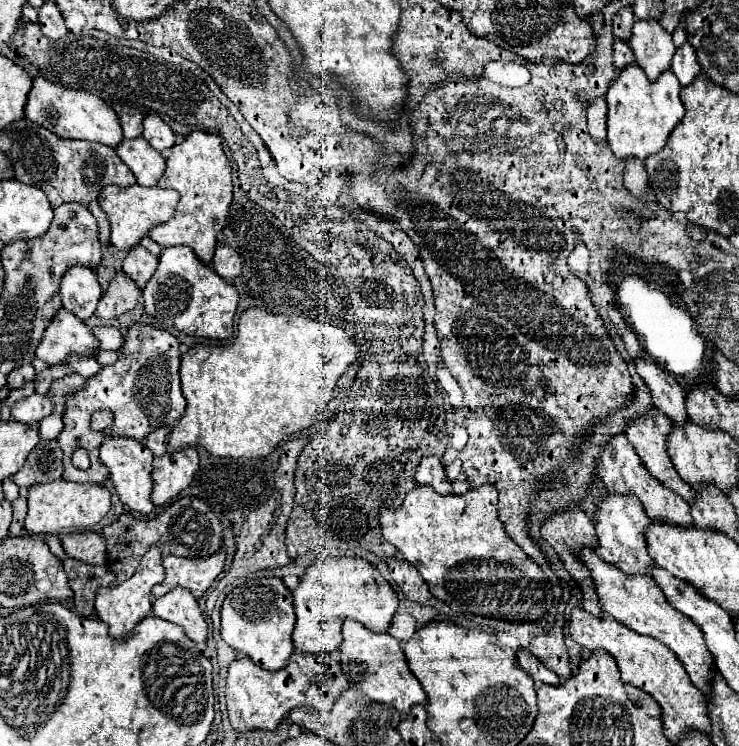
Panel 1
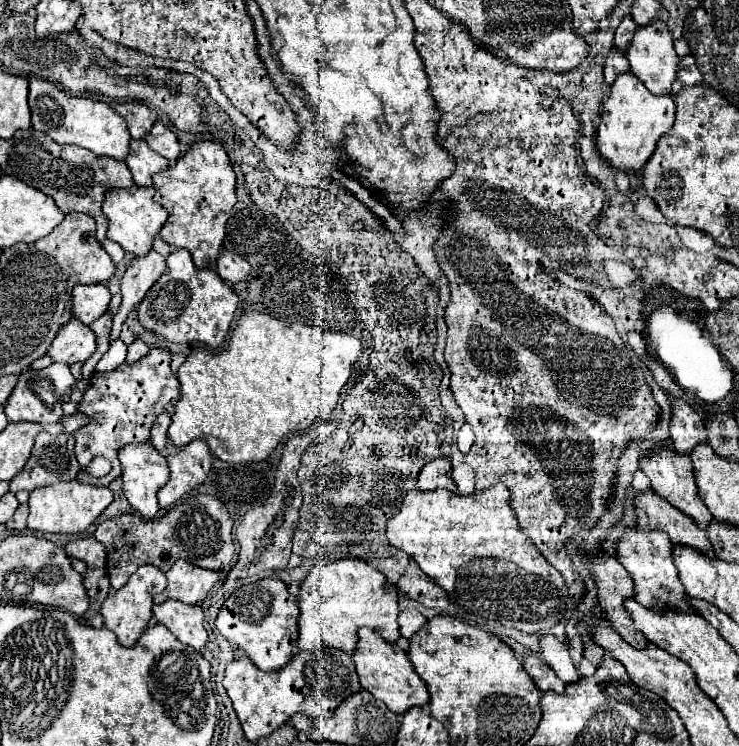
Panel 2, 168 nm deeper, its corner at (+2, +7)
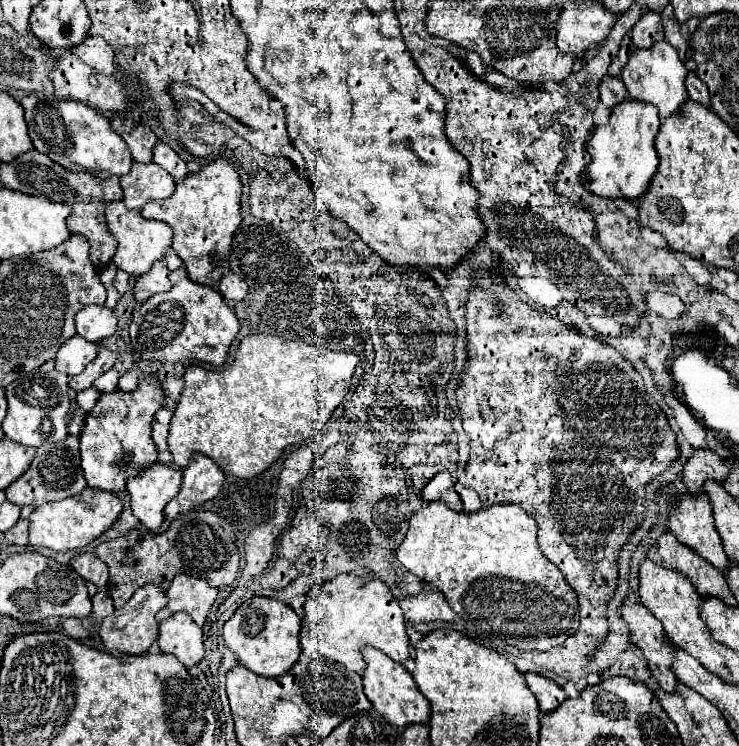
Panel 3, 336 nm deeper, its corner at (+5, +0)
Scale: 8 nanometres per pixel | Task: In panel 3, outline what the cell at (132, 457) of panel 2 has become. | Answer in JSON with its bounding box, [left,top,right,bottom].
[127,462,181,530]

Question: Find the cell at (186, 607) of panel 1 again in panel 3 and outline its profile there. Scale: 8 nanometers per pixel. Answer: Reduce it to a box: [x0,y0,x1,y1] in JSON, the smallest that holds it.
[159,612,203,668]

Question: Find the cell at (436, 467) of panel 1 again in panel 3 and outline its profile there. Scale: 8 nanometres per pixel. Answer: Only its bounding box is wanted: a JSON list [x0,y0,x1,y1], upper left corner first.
[421,472,463,512]

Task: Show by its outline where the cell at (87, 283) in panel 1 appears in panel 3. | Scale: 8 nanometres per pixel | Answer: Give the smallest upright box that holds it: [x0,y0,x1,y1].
[75,304,117,342]

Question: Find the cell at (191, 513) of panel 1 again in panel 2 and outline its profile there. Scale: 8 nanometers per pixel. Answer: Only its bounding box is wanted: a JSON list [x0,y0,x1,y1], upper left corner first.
[94,495,234,589]

